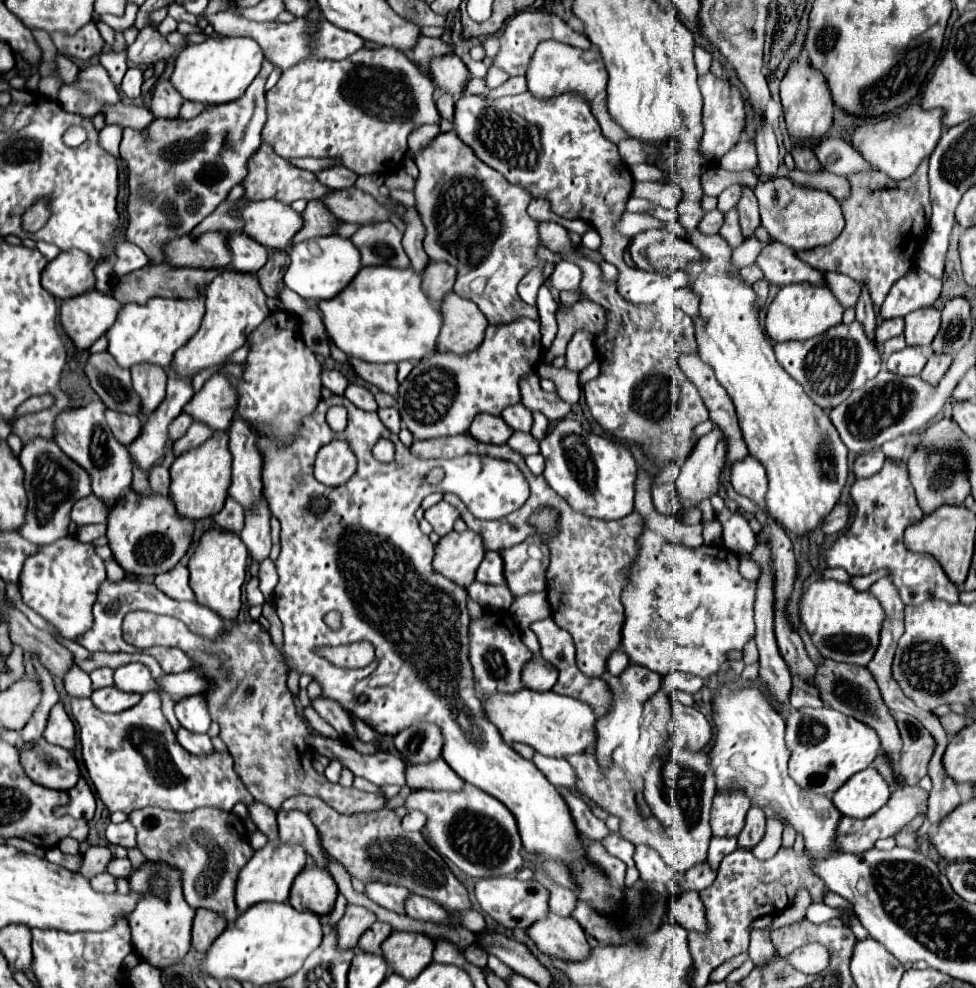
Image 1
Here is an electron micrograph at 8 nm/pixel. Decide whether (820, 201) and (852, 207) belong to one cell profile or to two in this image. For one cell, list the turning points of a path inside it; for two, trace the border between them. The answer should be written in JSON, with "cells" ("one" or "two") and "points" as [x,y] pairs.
{"cells":"two","points":[[794,251],[810,250],[817,246],[827,245],[834,242],[839,237],[839,234],[842,234],[845,227],[845,219],[840,201]]}

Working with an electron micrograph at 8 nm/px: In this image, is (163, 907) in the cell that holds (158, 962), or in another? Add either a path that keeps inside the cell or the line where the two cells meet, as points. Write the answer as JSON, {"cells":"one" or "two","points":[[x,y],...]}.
{"cells":"one","points":[[156,959]]}

